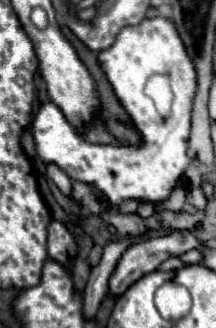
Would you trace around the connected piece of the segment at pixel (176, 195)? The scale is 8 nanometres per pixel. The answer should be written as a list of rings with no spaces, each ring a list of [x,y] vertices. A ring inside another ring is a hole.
[[[177,188],[177,190],[169,196],[167,202],[159,204],[159,208],[171,210],[171,212],[183,212],[183,210],[187,210],[187,200],[185,200],[185,196],[181,196],[181,190]]]

